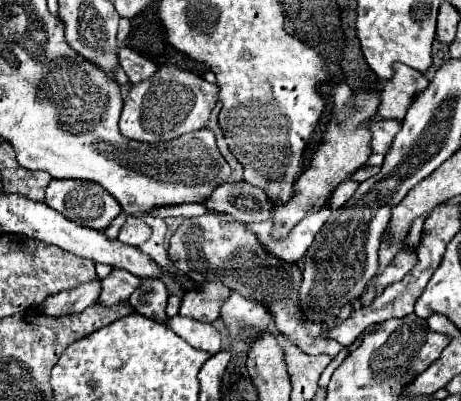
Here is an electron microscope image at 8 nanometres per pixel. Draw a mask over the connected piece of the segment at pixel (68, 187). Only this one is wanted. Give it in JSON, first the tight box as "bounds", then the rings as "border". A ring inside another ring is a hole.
{"bounds":[45,179,121,229],"border":[[[51,179],[45,191],[45,203],[75,223],[95,229],[107,227],[121,213],[117,199],[101,185],[81,179]],[[97,219],[101,219],[101,225],[95,225]]]}

